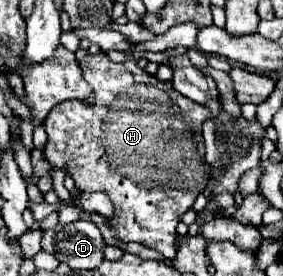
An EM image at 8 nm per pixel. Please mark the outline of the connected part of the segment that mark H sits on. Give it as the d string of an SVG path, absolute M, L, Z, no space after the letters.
M100 51L92 57L84 57L78 65L84 71L84 79L92 87L92 105L74 99L62 101L50 111L42 123L48 133L44 155L52 167L66 167L80 191L102 191L110 197L114 205L114 217L108 219L106 225L120 243L138 241L150 249L156 249L164 257L174 259L174 241L178 239L176 225L180 223L180 217L192 207L196 197L206 191L210 181L202 125L204 121L218 117L222 105L218 97L206 101L204 105L182 97L170 81L166 83L146 73L136 59L114 63L104 51Z

